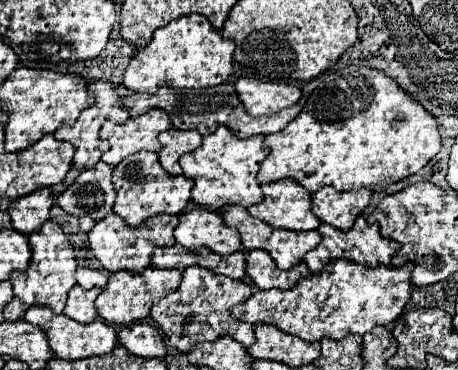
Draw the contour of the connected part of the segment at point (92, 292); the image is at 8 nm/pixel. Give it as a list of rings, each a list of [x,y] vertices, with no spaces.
[[[75,285],[69,291],[69,299],[67,305],[63,309],[63,315],[67,315],[69,319],[77,321],[77,323],[91,323],[97,319],[95,313],[95,299],[101,293],[99,287],[95,289],[81,289],[79,285]]]

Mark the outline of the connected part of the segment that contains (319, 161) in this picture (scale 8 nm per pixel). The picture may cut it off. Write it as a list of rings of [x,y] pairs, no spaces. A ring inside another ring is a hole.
[[[343,67],[341,71],[327,71],[317,81],[319,85],[307,97],[307,103],[297,119],[293,119],[283,131],[267,135],[263,145],[269,149],[267,159],[261,163],[257,183],[273,183],[285,177],[295,179],[307,191],[315,193],[325,185],[337,191],[351,191],[361,187],[387,187],[403,181],[409,175],[419,173],[441,149],[441,137],[437,121],[427,113],[409,93],[397,87],[383,71],[369,67]]]

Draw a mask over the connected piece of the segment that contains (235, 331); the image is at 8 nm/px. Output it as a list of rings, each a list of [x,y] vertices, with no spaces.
[[[193,265],[183,271],[179,289],[153,305],[151,319],[159,325],[169,345],[175,347],[179,353],[189,353],[197,343],[215,341],[225,335],[237,339],[243,347],[249,347],[253,343],[253,327],[249,323],[235,321],[231,317],[231,309],[237,303],[247,301],[251,293],[253,291],[245,281],[227,279],[223,275],[215,275],[213,271],[207,271],[205,267]]]

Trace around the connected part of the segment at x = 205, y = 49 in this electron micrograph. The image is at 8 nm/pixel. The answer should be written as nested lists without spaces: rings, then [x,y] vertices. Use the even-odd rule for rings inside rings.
[[[187,15],[171,21],[169,25],[155,31],[151,43],[145,49],[135,51],[123,85],[135,93],[155,93],[159,87],[173,89],[203,89],[215,87],[229,79],[233,73],[233,51],[235,43],[223,39],[219,31],[203,15]]]

